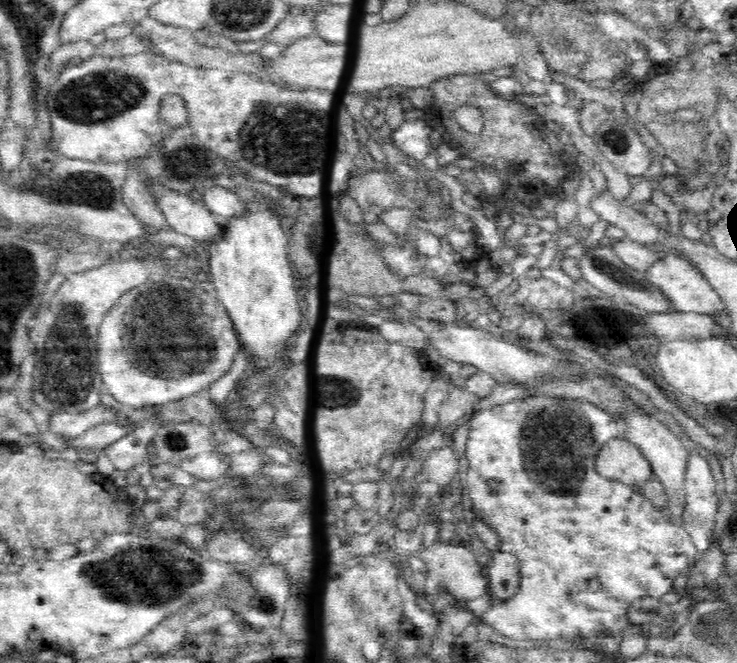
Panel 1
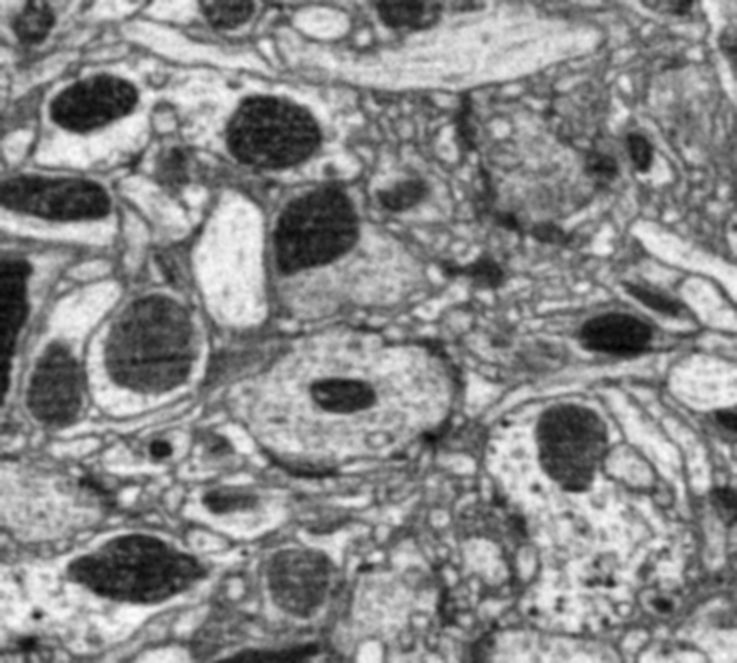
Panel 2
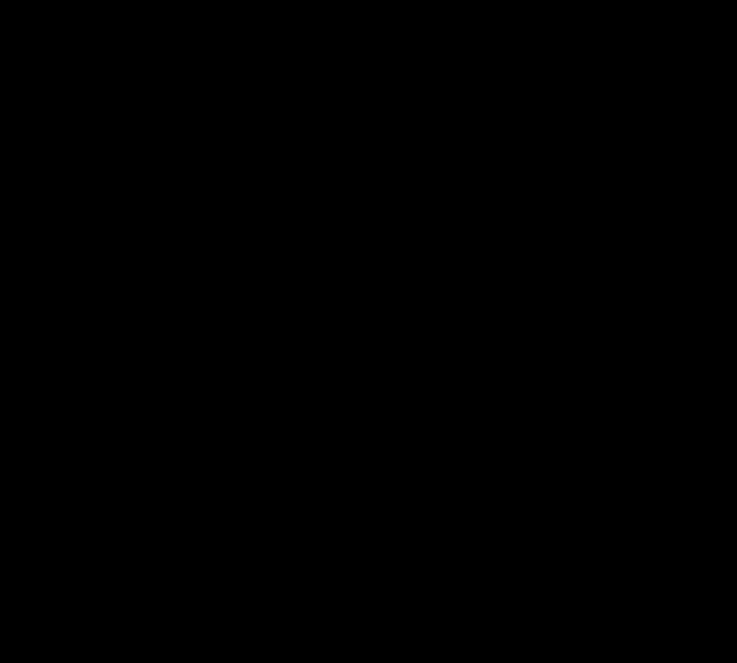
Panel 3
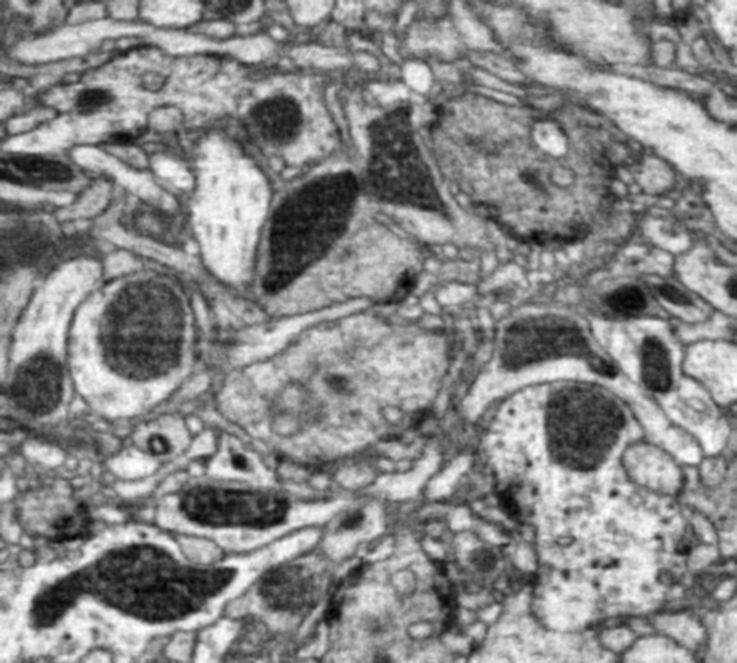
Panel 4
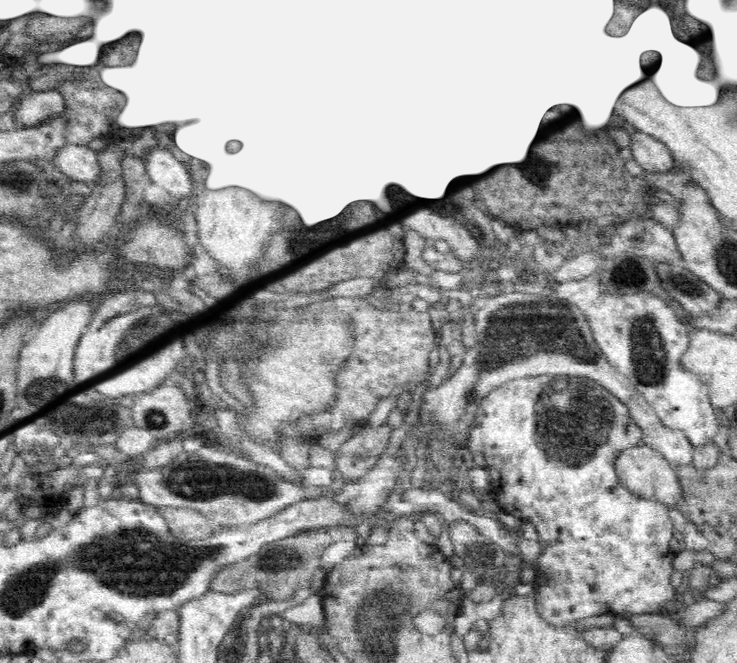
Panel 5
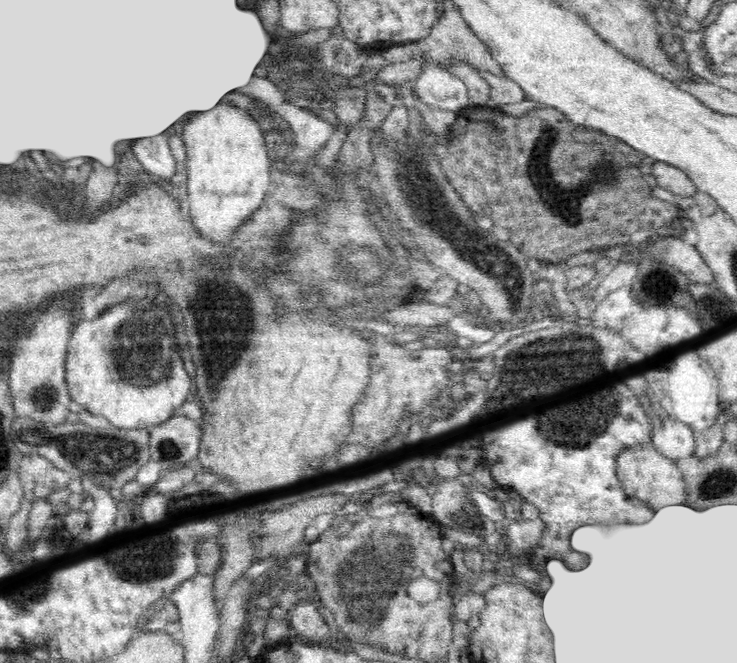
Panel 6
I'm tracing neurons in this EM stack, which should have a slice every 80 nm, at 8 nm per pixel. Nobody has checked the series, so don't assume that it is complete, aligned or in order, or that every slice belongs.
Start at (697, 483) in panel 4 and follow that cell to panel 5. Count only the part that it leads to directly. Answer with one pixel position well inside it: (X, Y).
(714, 495)

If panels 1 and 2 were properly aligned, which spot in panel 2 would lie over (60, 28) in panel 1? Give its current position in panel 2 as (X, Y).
(57, 37)

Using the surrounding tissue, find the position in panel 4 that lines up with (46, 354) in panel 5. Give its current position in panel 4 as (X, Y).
(36, 332)

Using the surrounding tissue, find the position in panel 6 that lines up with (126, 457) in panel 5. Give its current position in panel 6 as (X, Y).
(140, 491)

